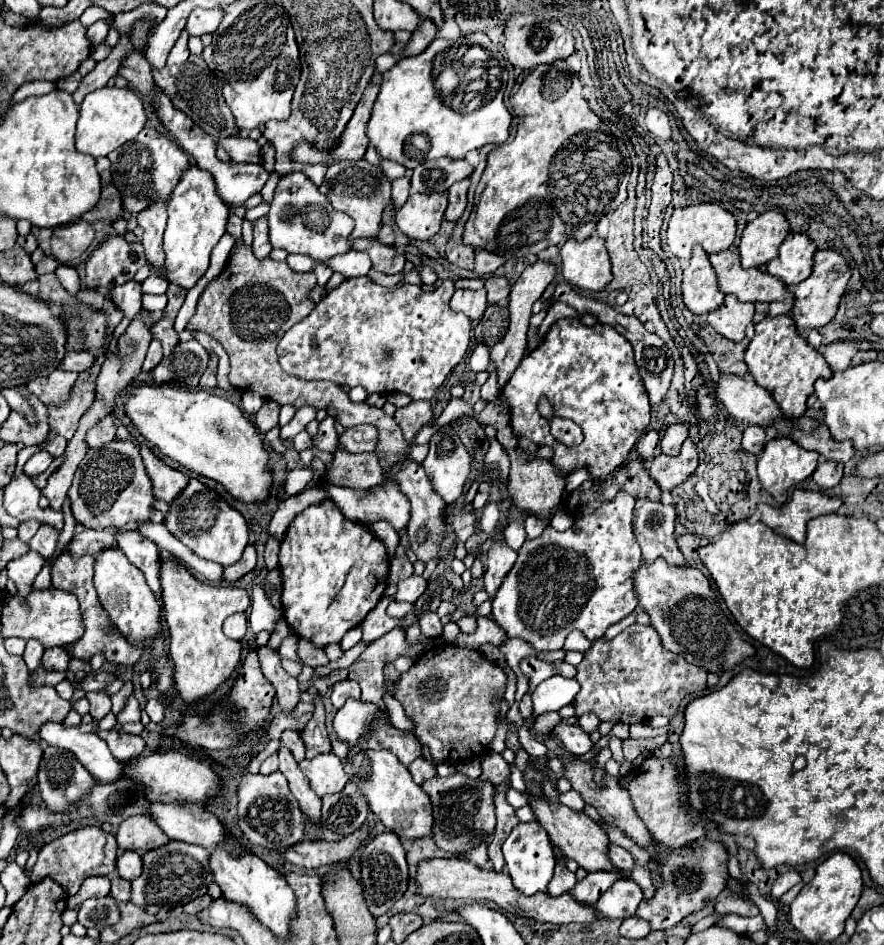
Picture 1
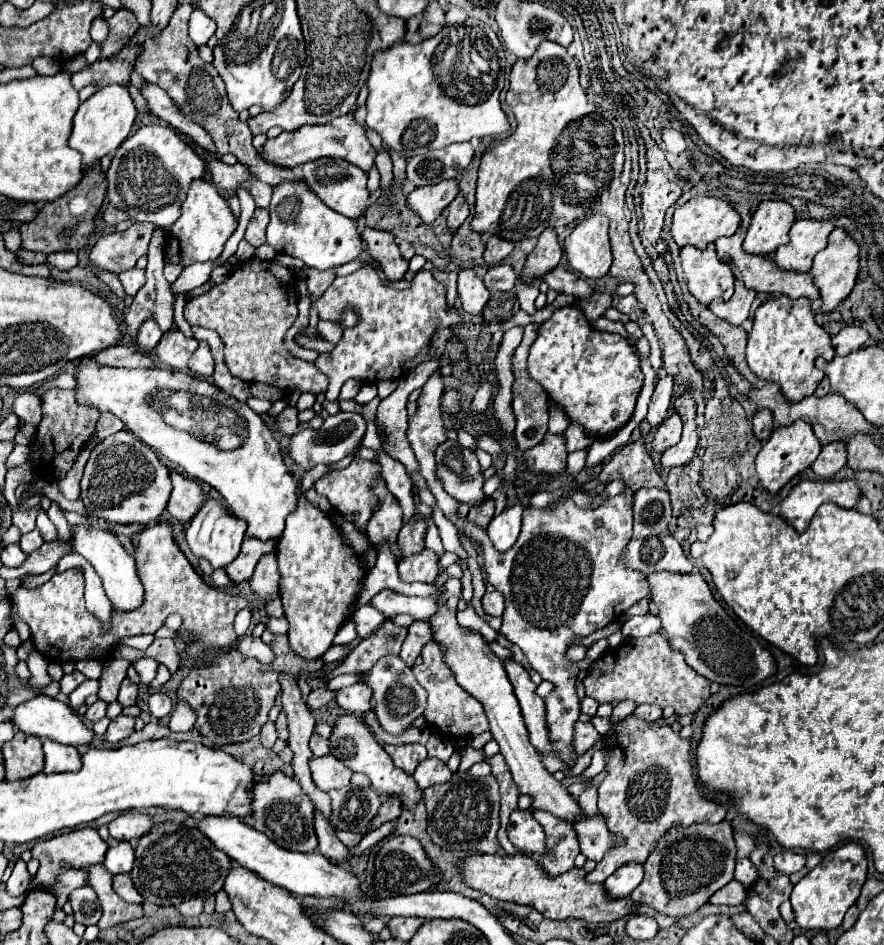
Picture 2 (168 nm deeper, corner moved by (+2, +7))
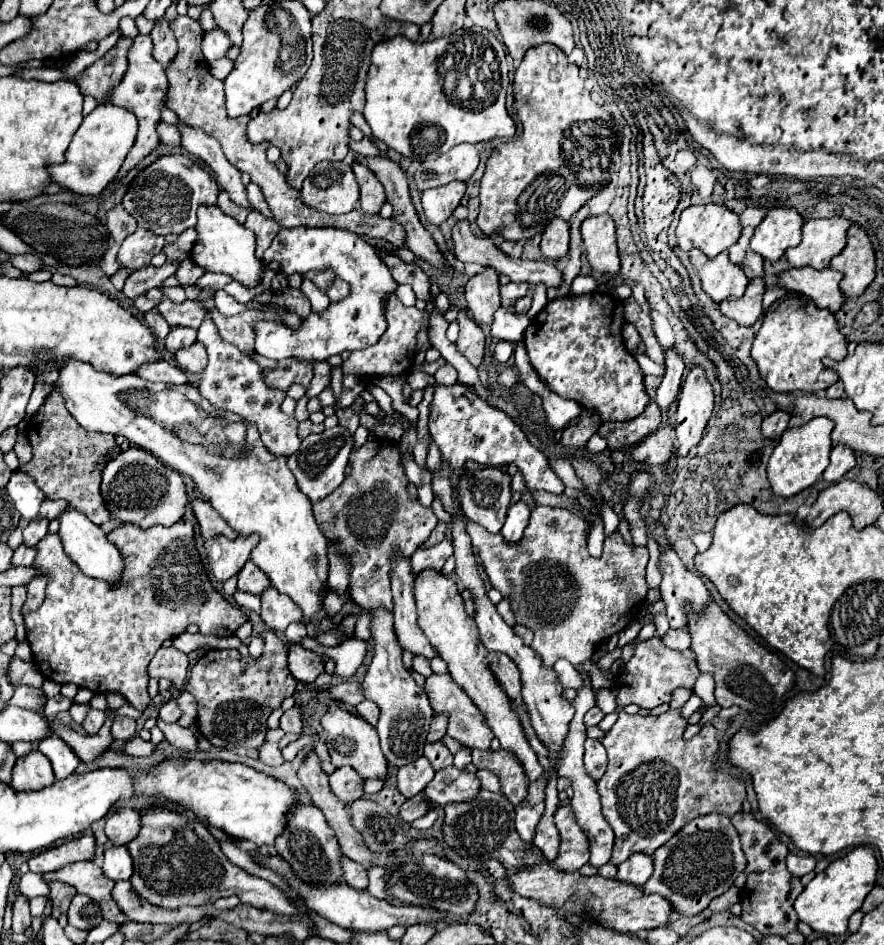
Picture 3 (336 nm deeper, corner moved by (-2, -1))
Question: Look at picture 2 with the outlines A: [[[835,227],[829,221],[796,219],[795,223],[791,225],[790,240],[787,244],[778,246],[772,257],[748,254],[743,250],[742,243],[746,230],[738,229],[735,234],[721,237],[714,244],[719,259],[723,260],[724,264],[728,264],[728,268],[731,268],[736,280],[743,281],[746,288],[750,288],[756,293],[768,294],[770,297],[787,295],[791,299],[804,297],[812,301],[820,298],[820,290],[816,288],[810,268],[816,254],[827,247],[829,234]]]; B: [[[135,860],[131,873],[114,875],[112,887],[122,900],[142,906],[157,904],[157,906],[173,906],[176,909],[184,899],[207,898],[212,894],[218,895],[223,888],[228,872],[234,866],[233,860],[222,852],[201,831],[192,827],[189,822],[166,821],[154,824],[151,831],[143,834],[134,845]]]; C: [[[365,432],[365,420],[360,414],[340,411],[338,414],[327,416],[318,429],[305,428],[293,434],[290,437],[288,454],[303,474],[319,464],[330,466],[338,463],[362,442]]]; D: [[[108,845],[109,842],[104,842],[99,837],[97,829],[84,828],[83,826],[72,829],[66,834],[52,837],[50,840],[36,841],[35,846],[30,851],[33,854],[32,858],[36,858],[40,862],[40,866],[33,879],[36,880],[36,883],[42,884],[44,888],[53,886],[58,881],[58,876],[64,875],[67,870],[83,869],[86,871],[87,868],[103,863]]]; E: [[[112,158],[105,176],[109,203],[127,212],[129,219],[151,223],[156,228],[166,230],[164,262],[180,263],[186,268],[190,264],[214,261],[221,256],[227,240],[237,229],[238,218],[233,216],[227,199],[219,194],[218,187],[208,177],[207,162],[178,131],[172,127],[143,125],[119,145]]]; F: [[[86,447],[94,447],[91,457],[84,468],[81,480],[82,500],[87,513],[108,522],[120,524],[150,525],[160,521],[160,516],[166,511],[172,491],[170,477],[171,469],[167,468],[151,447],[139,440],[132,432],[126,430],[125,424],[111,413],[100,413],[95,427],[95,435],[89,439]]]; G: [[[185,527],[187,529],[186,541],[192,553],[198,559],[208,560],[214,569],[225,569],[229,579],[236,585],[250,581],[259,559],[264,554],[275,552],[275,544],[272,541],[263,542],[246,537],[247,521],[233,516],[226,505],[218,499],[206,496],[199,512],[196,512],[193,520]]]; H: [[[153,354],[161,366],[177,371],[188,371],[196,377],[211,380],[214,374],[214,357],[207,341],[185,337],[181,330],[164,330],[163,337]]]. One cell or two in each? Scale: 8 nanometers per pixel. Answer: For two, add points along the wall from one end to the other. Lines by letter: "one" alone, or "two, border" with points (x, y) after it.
A: two, border (772, 257), (782, 269), (809, 271)
B: two, border (130, 873), (132, 883), (145, 904)
C: one
D: one
E: two, border (208, 177), (197, 178), (190, 183), (185, 198), (180, 205), (179, 216), (167, 231)
F: two, border (125, 429), (120, 429), (104, 437), (93, 446)
G: two, border (245, 536), (238, 554), (223, 568)
H: two, border (199, 341), (188, 359), (188, 370)

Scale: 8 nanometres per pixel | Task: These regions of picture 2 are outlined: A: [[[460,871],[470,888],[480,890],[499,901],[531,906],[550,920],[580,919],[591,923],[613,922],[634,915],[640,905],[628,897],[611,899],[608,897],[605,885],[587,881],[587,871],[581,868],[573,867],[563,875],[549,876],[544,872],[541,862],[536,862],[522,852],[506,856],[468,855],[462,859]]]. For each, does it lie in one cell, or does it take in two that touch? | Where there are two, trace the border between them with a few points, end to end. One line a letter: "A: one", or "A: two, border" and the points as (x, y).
A: one

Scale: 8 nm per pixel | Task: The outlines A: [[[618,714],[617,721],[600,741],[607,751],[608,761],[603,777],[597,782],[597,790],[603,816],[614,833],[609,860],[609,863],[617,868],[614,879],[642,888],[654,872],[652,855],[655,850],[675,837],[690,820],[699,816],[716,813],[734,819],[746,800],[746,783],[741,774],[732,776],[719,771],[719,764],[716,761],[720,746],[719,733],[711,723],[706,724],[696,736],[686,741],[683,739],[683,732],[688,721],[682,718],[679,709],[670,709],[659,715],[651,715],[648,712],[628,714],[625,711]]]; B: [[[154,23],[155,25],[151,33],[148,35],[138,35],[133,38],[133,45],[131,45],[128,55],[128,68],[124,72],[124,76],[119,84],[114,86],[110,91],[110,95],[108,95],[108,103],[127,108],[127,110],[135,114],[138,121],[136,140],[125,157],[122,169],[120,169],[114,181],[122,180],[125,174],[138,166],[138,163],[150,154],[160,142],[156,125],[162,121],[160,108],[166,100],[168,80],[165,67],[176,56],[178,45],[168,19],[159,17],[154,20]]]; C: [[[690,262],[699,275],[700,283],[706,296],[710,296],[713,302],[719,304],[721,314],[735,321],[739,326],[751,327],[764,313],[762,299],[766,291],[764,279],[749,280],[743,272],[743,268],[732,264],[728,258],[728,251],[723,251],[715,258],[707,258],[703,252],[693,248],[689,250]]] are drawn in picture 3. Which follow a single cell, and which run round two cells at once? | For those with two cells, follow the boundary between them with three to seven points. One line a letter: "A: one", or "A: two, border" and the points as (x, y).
A: two, border (651, 856), (638, 851), (627, 857), (617, 868)
B: two, border (147, 35), (152, 42), (152, 55), (164, 67)
C: two, border (750, 280), (739, 297), (725, 298), (718, 303)

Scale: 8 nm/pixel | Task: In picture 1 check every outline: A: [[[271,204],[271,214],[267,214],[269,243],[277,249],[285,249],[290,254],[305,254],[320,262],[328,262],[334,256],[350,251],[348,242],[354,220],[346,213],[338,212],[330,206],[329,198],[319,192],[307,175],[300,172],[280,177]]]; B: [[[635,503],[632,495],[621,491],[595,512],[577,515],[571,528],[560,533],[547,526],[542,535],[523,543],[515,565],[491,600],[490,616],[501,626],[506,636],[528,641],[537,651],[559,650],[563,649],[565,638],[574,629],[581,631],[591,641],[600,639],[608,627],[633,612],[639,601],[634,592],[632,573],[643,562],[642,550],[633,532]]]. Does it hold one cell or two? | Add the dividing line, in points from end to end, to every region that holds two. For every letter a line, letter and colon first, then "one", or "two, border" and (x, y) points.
A: one
B: one

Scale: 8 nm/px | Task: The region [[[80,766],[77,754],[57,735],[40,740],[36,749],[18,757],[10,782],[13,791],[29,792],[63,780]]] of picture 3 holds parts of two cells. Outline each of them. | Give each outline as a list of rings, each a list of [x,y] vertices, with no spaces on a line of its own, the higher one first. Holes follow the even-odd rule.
[[[51,735],[40,740],[36,749],[50,760],[55,781],[67,778],[72,772],[76,772],[76,769],[80,766],[77,754],[57,735]]]
[[[34,749],[17,758],[10,786],[13,791],[29,792],[45,788],[53,781],[55,778],[50,760]]]

